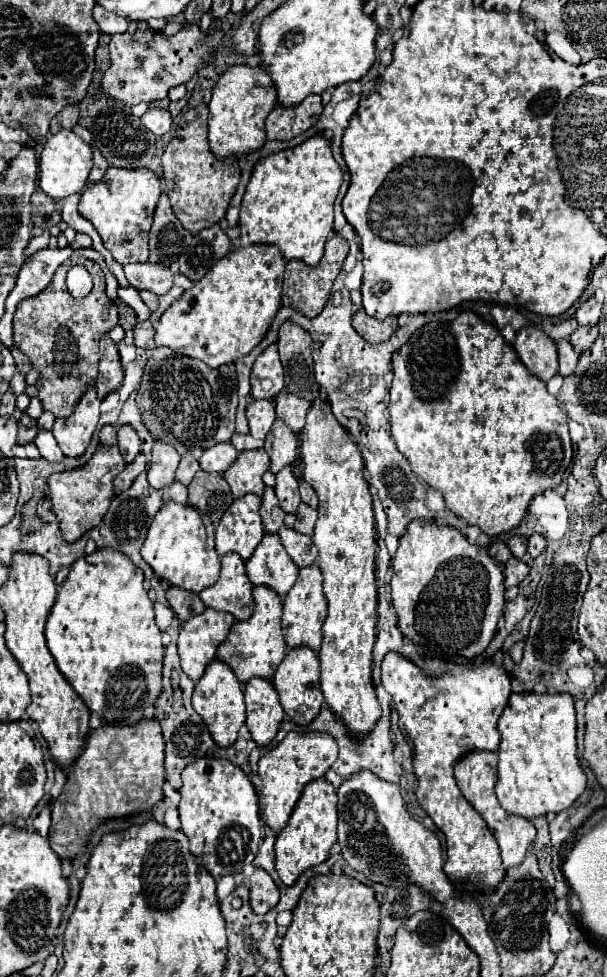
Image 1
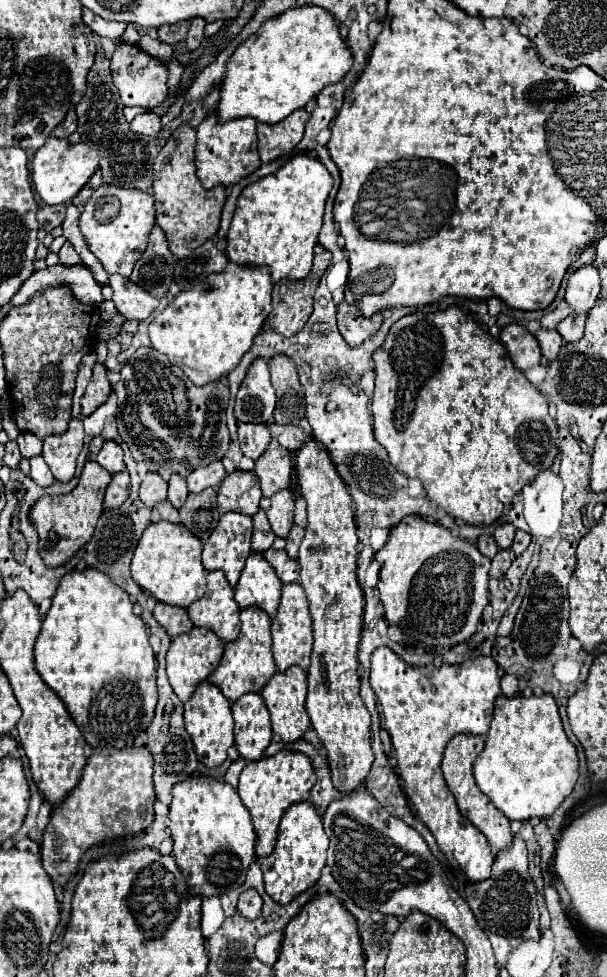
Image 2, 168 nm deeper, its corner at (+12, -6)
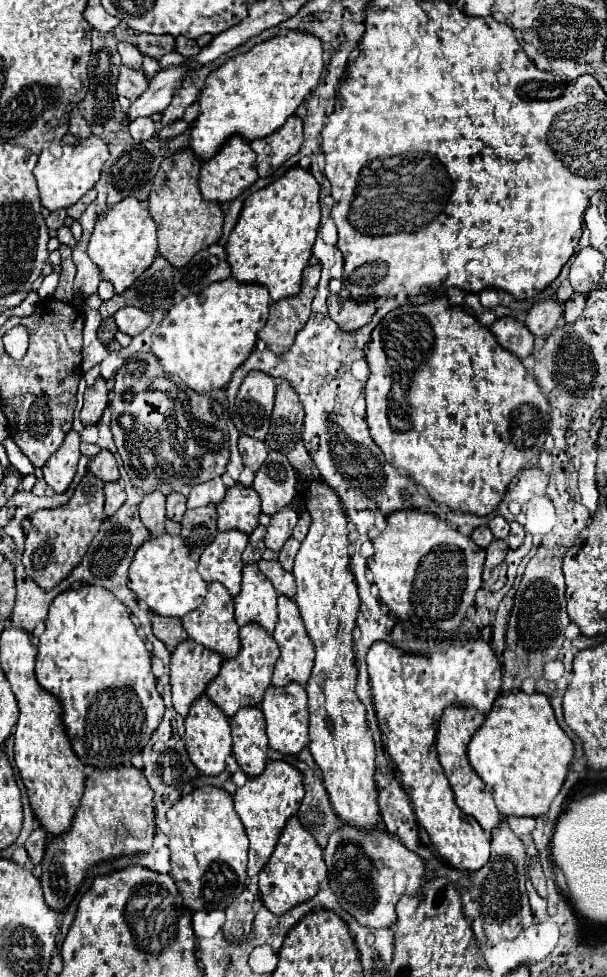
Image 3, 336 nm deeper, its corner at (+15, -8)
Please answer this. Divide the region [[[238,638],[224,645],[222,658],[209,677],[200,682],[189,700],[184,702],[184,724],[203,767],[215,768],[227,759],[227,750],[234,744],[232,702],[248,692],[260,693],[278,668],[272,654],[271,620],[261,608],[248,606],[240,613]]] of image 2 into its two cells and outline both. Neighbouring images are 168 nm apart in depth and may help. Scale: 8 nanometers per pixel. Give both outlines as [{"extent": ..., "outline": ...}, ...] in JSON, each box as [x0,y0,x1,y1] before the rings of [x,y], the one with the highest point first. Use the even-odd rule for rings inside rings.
[{"extent":[207,606,278,702],"outline":[[[248,606],[241,609],[240,619],[241,630],[238,638],[225,643],[219,665],[207,677],[207,681],[218,686],[229,702],[237,701],[248,692],[260,693],[278,671],[272,654],[272,618],[257,606]]]},{"extent":[184,679,234,769],"outline":[[[207,679],[198,684],[191,698],[184,702],[184,724],[203,767],[213,769],[225,762],[227,750],[234,744],[234,718],[232,702],[225,698],[218,686]]]}]

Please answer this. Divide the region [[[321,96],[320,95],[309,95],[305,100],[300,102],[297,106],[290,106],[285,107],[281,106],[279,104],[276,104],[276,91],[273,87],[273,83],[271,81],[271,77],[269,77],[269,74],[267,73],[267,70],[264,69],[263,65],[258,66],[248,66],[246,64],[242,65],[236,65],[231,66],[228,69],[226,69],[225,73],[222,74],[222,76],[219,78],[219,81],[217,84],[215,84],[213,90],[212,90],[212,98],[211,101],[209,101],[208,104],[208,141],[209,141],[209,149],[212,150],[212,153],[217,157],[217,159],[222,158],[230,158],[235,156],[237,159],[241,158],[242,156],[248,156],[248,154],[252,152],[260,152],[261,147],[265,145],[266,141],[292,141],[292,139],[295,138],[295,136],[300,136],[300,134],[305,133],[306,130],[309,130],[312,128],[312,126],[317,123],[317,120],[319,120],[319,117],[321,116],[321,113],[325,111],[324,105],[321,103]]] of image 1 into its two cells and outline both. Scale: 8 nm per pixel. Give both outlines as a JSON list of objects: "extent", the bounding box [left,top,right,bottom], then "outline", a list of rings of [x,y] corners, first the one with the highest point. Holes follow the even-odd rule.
[{"extent":[208,64,276,159],"outline":[[[246,64],[231,66],[226,69],[225,73],[219,78],[217,84],[215,84],[212,90],[212,98],[208,104],[208,141],[209,141],[209,149],[212,150],[212,153],[217,157],[217,159],[222,158],[230,158],[235,156],[237,159],[242,156],[248,156],[248,154],[252,152],[260,152],[261,147],[265,145],[266,142],[266,132],[265,132],[265,121],[267,119],[267,115],[270,114],[271,110],[273,110],[274,106],[276,106],[276,91],[273,87],[273,83],[271,81],[271,77],[267,73],[267,70],[264,69],[263,65],[258,66],[248,66]]]},{"extent":[265,95,325,141],"outline":[[[309,95],[297,106],[274,106],[265,121],[266,141],[292,141],[317,123],[325,111],[320,95]]]}]

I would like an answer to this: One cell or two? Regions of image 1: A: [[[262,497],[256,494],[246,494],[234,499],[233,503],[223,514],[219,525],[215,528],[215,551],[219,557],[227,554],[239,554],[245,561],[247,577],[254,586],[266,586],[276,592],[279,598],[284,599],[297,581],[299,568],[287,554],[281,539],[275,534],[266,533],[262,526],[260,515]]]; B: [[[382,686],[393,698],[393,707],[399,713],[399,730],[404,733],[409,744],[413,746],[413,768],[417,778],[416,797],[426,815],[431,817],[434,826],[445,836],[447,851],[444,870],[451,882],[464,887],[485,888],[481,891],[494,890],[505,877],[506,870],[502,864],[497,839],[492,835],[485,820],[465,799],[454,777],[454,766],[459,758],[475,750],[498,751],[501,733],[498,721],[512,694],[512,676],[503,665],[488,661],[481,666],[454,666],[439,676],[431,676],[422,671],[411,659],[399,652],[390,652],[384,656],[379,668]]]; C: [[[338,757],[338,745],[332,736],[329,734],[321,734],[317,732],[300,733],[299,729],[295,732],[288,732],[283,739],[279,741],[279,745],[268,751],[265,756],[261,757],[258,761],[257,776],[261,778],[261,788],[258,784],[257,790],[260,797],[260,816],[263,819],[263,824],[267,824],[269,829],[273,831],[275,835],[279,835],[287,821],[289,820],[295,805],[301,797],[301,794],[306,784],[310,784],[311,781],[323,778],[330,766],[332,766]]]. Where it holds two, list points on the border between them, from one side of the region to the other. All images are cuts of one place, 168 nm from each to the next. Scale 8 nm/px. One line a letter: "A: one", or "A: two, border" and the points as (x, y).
A: two, border (265, 532), (256, 547), (245, 561)
B: one
C: one

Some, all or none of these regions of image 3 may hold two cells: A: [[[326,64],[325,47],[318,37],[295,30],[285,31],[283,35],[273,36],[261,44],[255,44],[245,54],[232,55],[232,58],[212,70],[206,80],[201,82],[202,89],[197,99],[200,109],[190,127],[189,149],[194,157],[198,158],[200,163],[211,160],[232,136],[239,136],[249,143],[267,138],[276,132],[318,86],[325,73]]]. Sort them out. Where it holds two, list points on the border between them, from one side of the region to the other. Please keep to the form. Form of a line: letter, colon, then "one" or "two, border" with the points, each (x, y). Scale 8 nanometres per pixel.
A: one

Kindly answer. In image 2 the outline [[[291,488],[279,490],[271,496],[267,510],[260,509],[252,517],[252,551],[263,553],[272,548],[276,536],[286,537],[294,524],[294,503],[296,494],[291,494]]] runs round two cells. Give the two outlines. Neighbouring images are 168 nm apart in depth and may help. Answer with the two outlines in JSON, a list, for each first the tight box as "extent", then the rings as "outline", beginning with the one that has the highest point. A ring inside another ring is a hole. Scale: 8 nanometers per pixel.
[{"extent":[266,488,296,537],"outline":[[[285,488],[273,494],[270,506],[266,510],[271,529],[279,537],[286,537],[294,524],[296,494],[291,494],[291,491],[291,488]]]},{"extent":[252,509,276,553],"outline":[[[260,509],[252,517],[252,551],[263,553],[272,548],[276,534],[271,529],[271,523],[267,518],[266,510]]]}]

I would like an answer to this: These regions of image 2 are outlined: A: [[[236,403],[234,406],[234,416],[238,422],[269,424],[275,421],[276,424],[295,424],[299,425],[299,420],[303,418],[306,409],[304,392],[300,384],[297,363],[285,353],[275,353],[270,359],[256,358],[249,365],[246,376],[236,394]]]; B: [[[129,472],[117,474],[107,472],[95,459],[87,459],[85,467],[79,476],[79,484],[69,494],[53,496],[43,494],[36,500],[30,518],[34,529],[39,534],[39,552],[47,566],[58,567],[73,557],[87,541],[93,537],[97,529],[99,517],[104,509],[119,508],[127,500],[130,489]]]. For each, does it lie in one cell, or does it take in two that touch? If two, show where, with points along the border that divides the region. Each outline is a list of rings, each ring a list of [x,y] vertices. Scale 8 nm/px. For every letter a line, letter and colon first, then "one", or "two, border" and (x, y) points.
A: two, border (268, 359), (269, 378), (275, 393), (274, 420)
B: two, border (112, 475), (103, 494), (104, 508)

